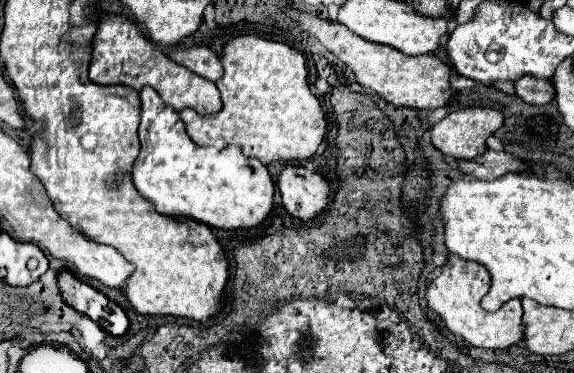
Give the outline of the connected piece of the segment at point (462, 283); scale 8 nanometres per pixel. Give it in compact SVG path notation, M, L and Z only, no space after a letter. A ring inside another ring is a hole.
M449 254L441 274L427 286L427 292L425 292L427 306L431 312L435 312L445 322L445 326L453 334L461 336L471 346L509 348L511 344L517 344L523 338L521 300L511 300L503 304L497 312L487 312L481 308L481 298L487 294L489 284L491 284L489 272L481 264L467 262L467 260L461 260Z

